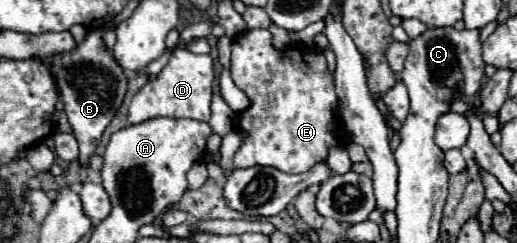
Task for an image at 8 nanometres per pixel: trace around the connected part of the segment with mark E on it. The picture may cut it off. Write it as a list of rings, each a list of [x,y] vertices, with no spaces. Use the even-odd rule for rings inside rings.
[[[251,29],[239,35],[231,47],[231,77],[235,85],[251,99],[251,107],[239,115],[239,129],[247,133],[247,143],[235,153],[235,167],[275,167],[283,173],[303,173],[315,163],[327,159],[327,149],[341,143],[341,125],[337,117],[337,95],[333,75],[325,71],[325,55],[313,53],[305,45],[277,51],[271,45],[267,29]]]

